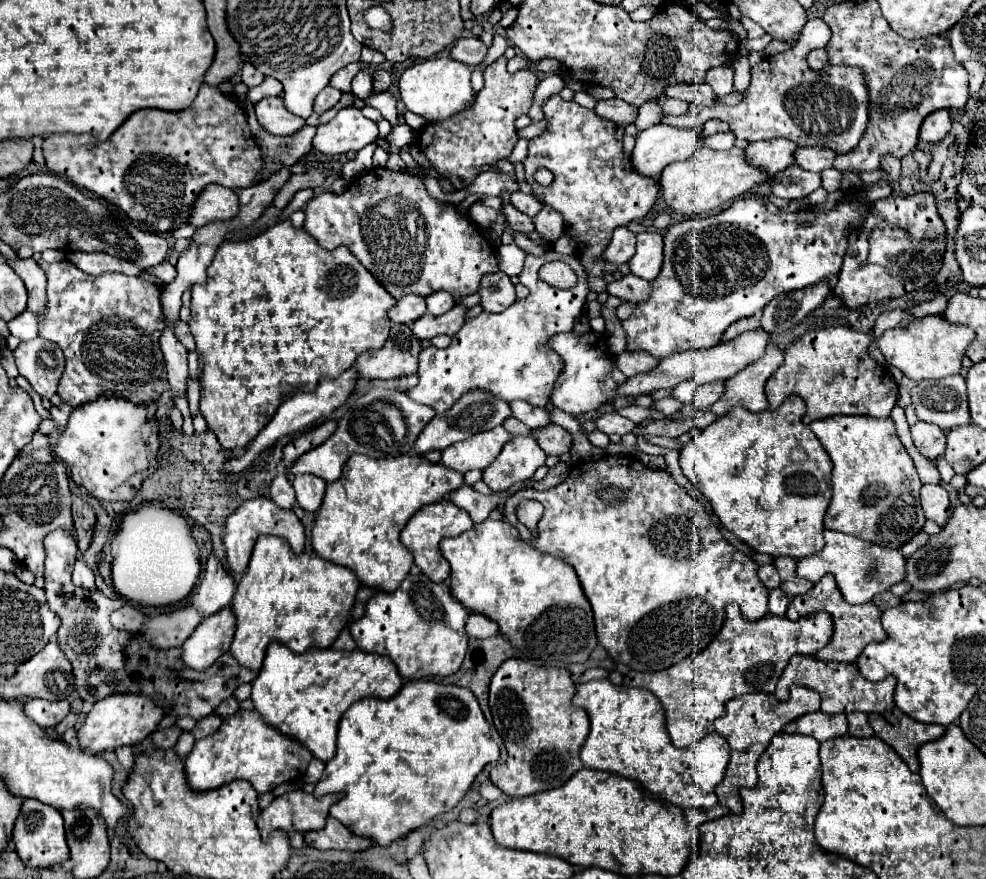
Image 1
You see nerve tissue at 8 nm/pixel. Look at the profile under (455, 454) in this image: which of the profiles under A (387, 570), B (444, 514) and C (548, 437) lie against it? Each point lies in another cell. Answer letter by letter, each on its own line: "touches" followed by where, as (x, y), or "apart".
A: touches (451, 468)
B: apart
C: apart

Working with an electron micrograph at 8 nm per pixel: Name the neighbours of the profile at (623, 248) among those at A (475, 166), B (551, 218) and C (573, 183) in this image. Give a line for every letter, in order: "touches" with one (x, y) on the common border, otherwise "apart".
A: apart
B: apart
C: touches (608, 245)

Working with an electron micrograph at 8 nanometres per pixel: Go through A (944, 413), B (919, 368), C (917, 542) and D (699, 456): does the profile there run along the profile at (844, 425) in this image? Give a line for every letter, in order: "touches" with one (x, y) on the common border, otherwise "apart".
A: apart
B: apart
C: touches (911, 538)
D: touches (831, 471)

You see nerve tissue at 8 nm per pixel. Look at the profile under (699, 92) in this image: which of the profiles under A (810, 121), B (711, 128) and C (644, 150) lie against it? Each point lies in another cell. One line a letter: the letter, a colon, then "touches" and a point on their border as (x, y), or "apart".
A: touches (703, 104)
B: apart
C: apart

